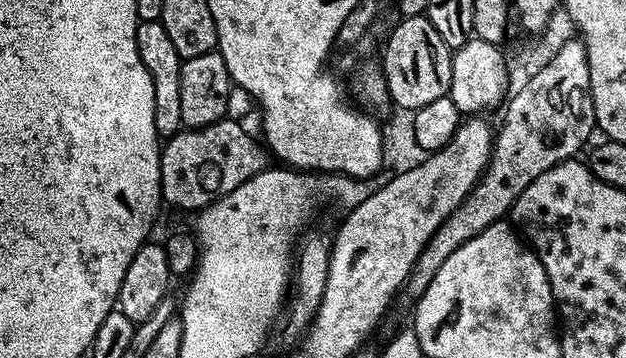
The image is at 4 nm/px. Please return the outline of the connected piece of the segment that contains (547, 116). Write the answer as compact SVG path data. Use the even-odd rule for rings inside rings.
M572 37L565 45L562 45L555 57L552 57L551 61L544 65L528 84L512 92L503 111L505 111L503 123L500 131L498 129L496 132L491 161L486 172L471 190L471 194L450 213L441 227L431 236L431 242L421 251L421 255L415 260L414 269L405 278L405 294L407 293L411 303L418 302L419 296L429 287L433 275L437 275L441 263L445 263L445 259L449 259L449 255L454 249L463 246L469 239L475 238L495 221L502 220L510 212L515 200L520 197L521 191L533 179L560 161L574 158L578 154L575 152L582 147L587 137L591 133L594 134L596 128L595 108L592 103L588 61L582 40Z

